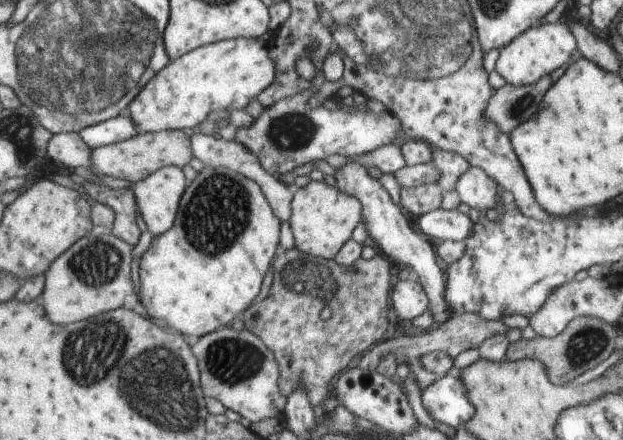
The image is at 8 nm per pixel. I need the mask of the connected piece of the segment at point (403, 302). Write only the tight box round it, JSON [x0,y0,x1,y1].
[393,280,429,321]

